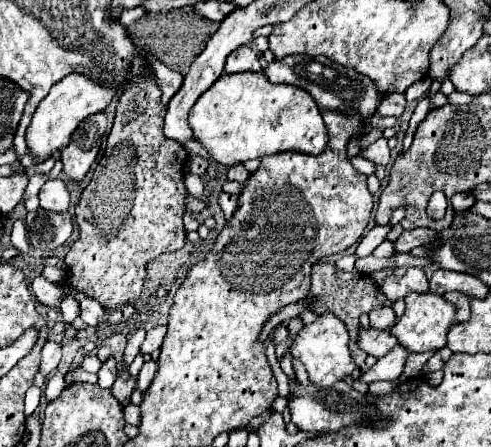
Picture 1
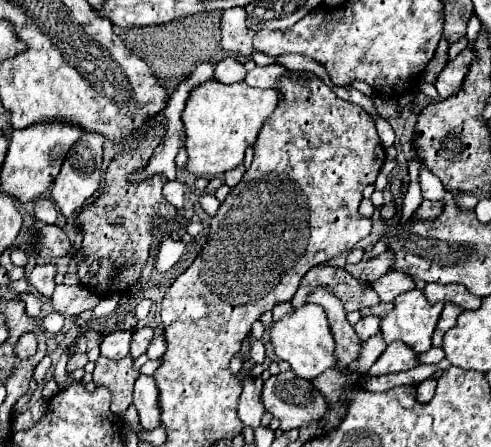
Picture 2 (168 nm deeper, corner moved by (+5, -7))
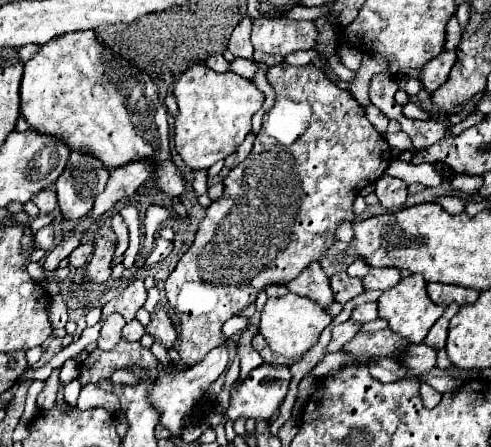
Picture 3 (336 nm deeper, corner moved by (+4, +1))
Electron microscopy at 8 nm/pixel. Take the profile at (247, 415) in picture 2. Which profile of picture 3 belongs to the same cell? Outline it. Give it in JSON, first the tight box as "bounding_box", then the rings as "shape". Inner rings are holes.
{"bounding_box":[233,326,263,388],"shape":[[[255,326],[243,330],[241,338],[239,338],[239,358],[241,358],[241,374],[239,374],[239,380],[233,384],[233,388],[237,388],[237,384],[241,384],[241,380],[253,370],[253,368],[259,368],[263,364],[263,358],[259,356],[259,352],[255,352],[251,348],[251,338],[257,334]]]}

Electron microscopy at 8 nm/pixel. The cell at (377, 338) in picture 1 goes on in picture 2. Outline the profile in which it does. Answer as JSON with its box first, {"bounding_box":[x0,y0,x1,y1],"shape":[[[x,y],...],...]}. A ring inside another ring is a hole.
{"bounding_box":[308,286,360,370],"shape":[[[326,286],[316,288],[308,294],[308,302],[320,304],[328,316],[328,324],[334,336],[334,354],[336,354],[336,368],[344,370],[348,368],[360,354],[360,338],[356,336],[354,328],[346,320],[346,310],[340,300],[336,300],[334,292]]]}

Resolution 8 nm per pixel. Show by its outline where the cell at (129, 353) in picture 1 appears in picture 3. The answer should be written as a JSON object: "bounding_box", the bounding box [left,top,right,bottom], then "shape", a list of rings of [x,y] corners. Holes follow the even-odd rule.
{"bounding_box":[97,314,127,350],"shape":[[[121,314],[109,316],[109,318],[105,320],[105,324],[103,324],[103,328],[101,328],[97,346],[99,346],[101,350],[113,350],[113,348],[119,344],[119,340],[121,340],[121,330],[123,330],[125,324],[127,324],[127,322],[123,320]]]}

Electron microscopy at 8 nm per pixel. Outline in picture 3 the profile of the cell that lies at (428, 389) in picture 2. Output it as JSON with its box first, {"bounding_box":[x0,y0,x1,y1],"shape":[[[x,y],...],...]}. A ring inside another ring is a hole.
{"bounding_box":[421,384,441,408],"shape":[[[421,384],[421,400],[427,408],[433,408],[439,400],[441,400],[441,394],[437,394],[433,388],[429,388],[427,384]]]}

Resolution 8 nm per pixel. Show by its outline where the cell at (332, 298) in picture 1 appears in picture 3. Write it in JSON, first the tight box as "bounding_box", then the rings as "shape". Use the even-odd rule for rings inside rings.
{"bounding_box":[331,272,363,304],"shape":[[[337,272],[331,276],[331,288],[335,294],[335,300],[345,304],[351,298],[355,298],[357,294],[363,294],[363,282],[359,278],[351,278],[347,276],[347,272]]]}

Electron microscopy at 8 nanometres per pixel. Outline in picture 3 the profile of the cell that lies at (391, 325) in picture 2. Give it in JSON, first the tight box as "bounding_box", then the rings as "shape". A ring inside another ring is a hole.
{"bounding_box":[377,274,447,344],"shape":[[[411,274],[411,276],[403,278],[397,286],[383,292],[381,298],[377,300],[377,306],[379,306],[379,318],[385,318],[393,332],[397,332],[401,338],[405,338],[413,344],[425,340],[429,328],[441,318],[441,314],[447,308],[447,304],[433,304],[429,300],[427,290],[425,290],[425,280],[421,274]]]}

